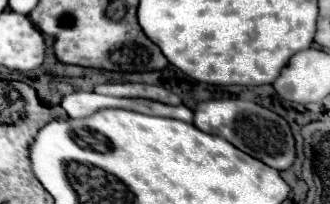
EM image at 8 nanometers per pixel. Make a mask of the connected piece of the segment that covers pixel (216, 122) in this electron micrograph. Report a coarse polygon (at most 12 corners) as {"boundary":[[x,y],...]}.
{"boundary":[[248,100],[198,102],[194,126],[282,172],[288,122]]}

